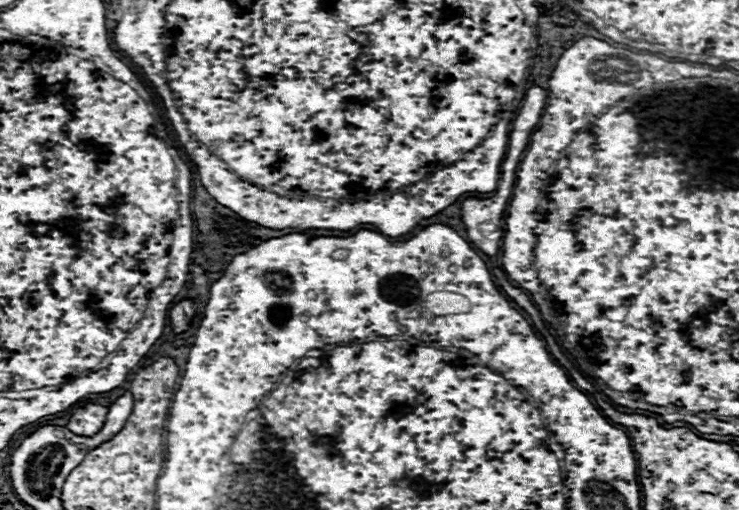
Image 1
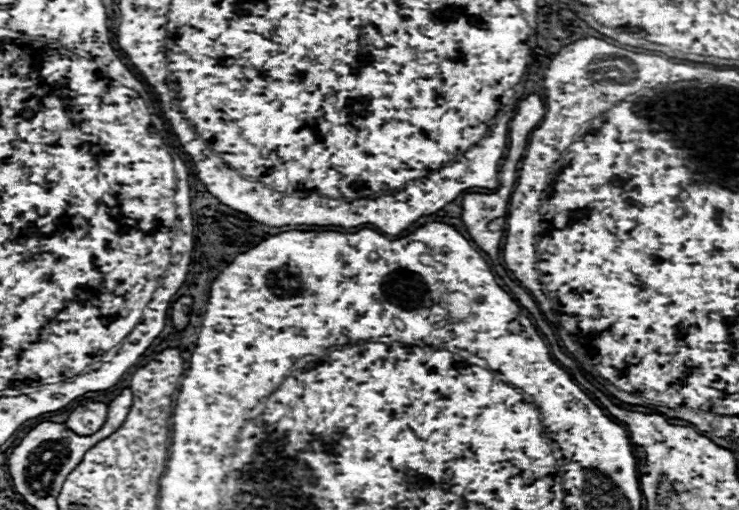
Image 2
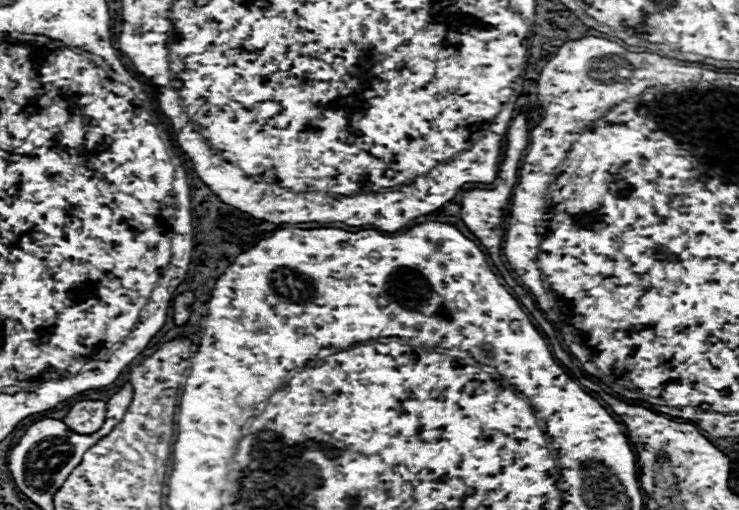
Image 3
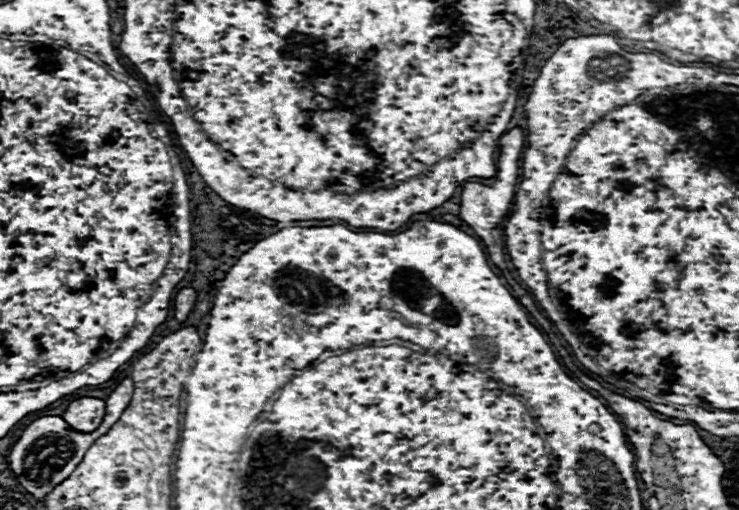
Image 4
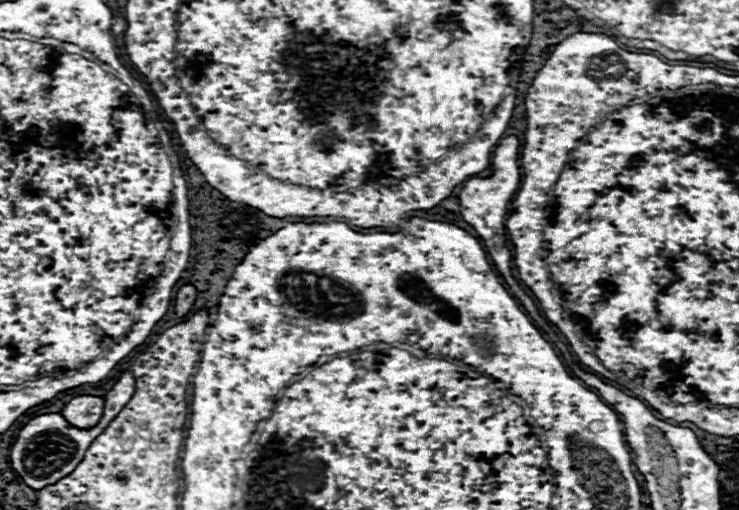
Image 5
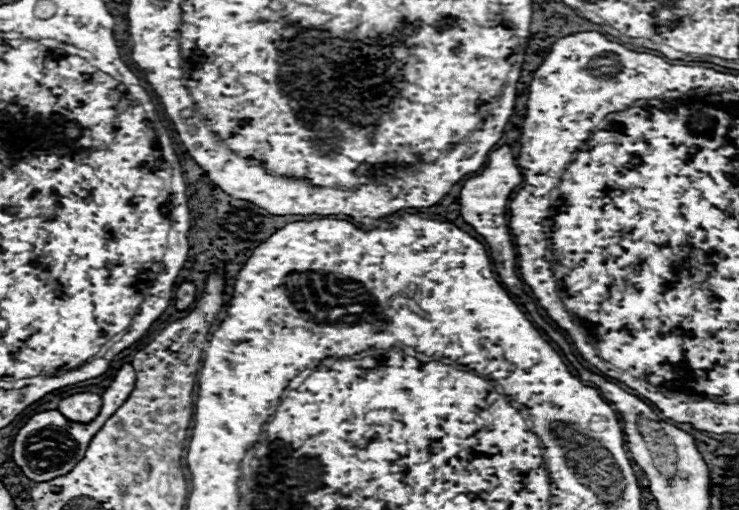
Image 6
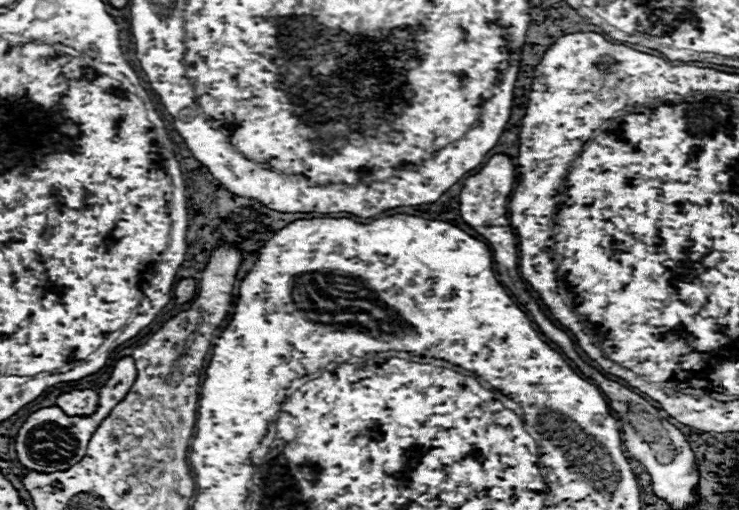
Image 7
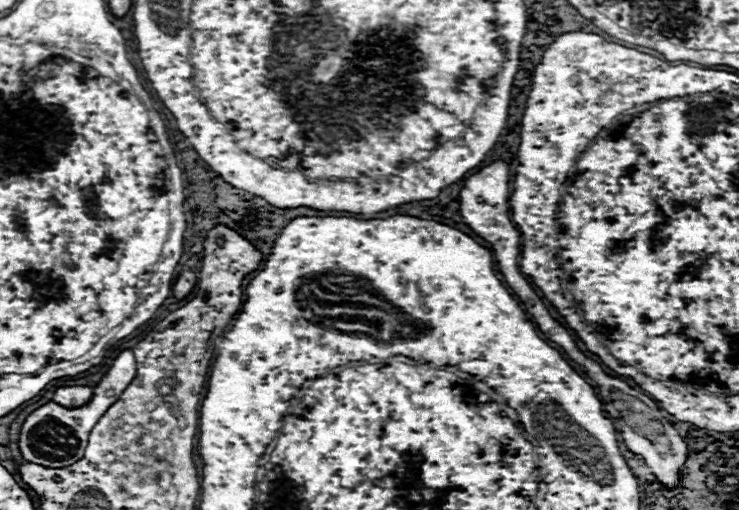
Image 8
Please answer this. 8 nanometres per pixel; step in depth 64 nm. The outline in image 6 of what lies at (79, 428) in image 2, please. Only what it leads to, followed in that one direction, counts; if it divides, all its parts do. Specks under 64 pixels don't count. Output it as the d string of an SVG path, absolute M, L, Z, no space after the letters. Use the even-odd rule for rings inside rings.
M80 392L68 398L62 398L58 404L58 410L74 422L90 422L98 416L100 406L102 406L102 398L98 394Z

